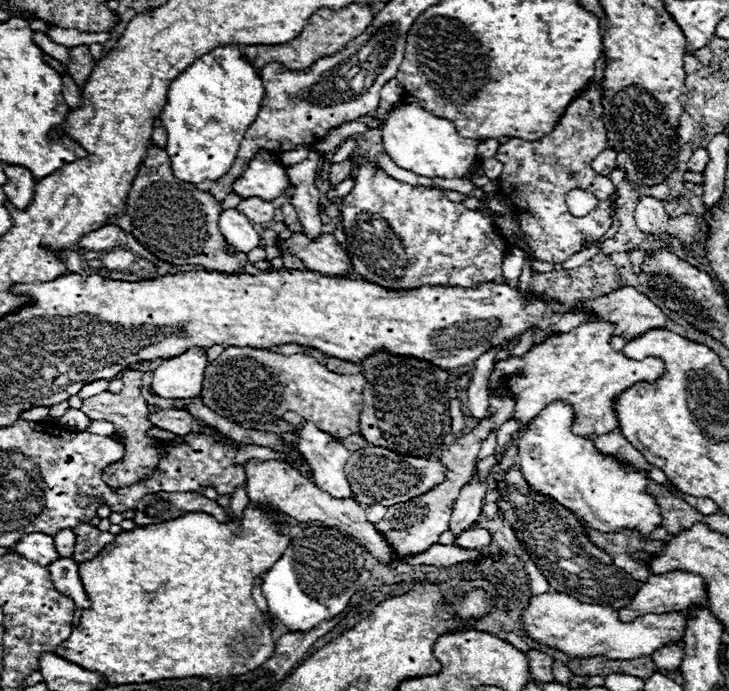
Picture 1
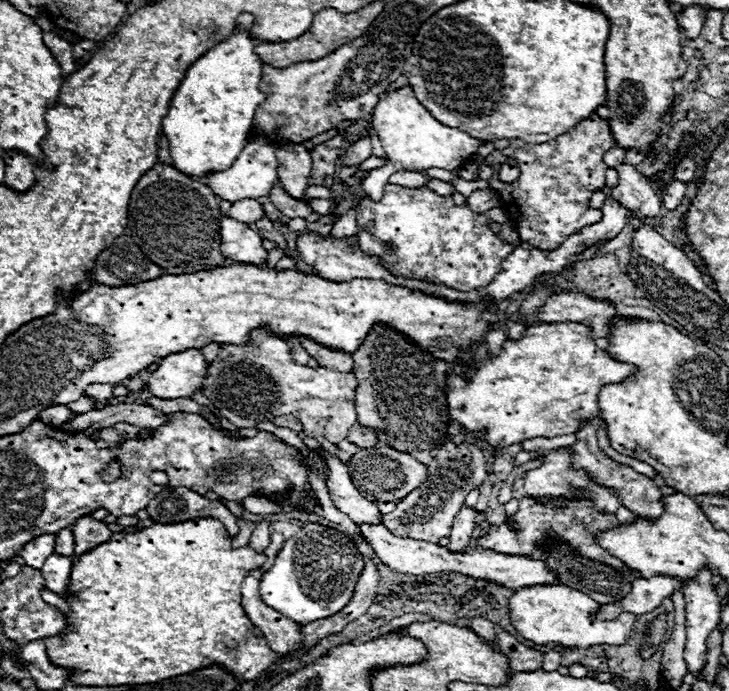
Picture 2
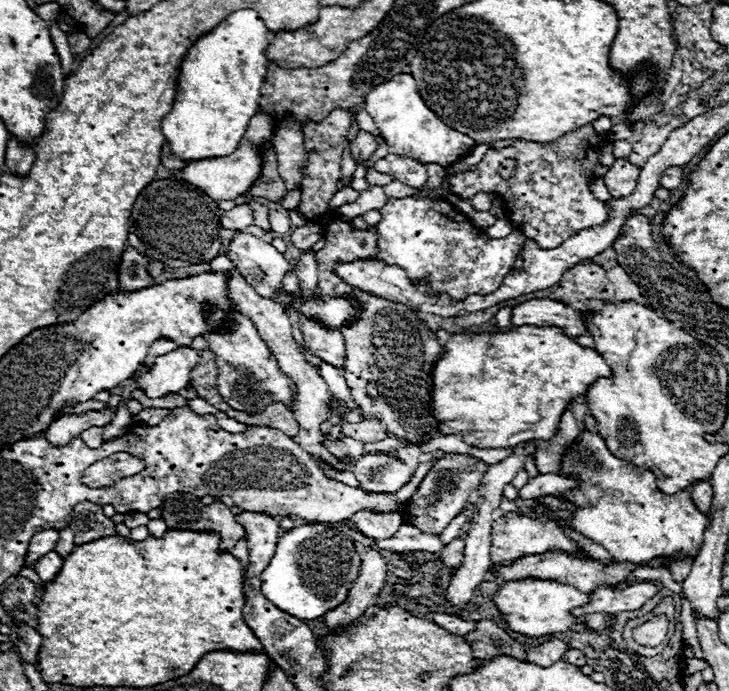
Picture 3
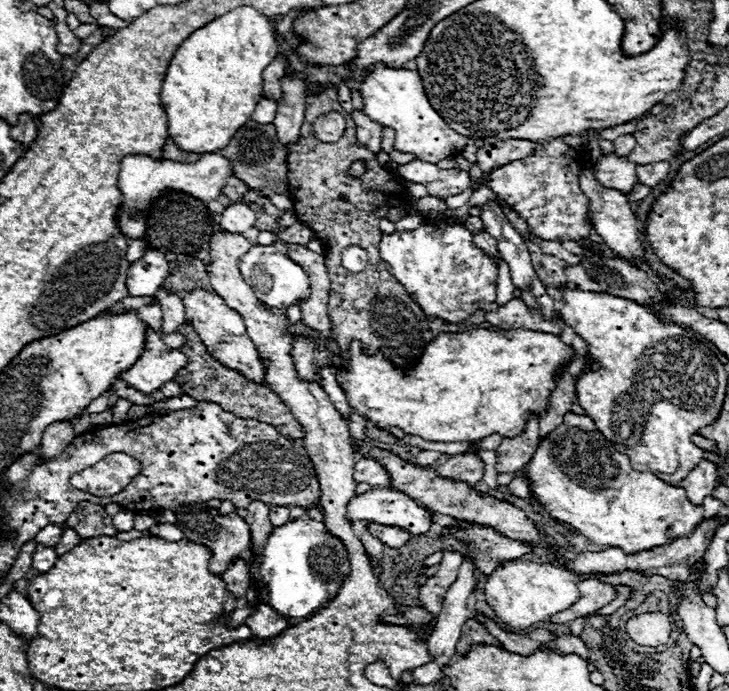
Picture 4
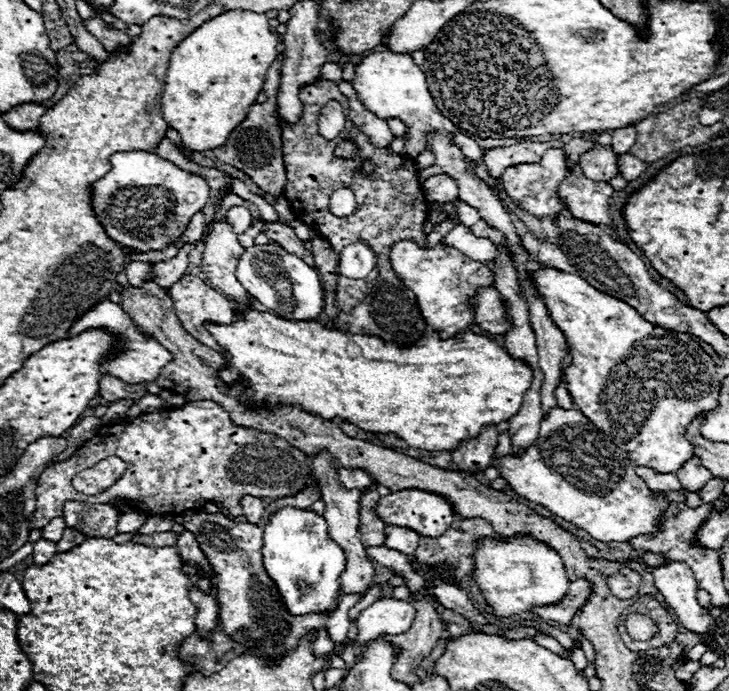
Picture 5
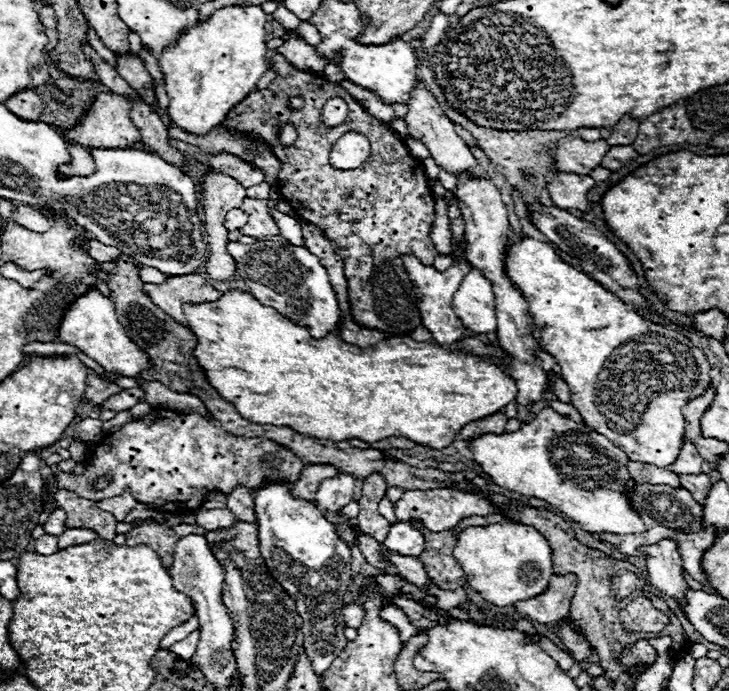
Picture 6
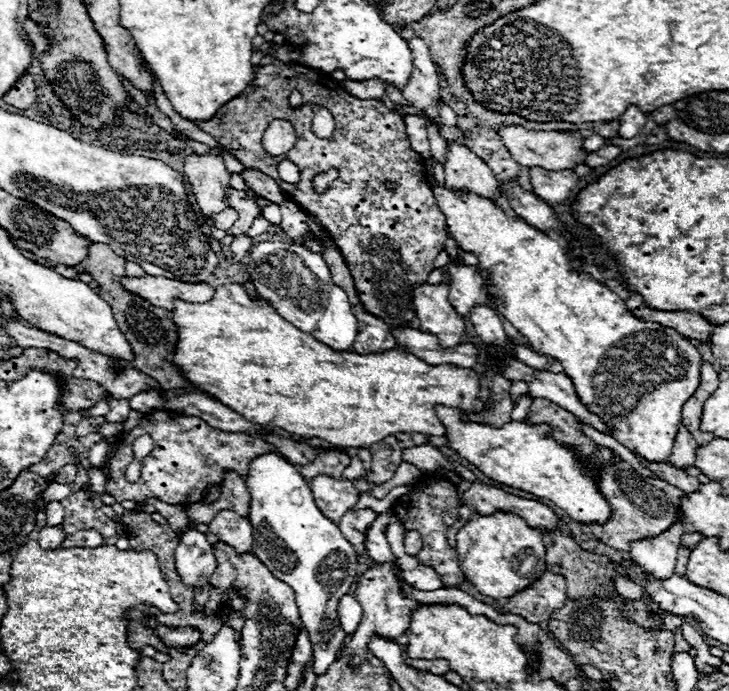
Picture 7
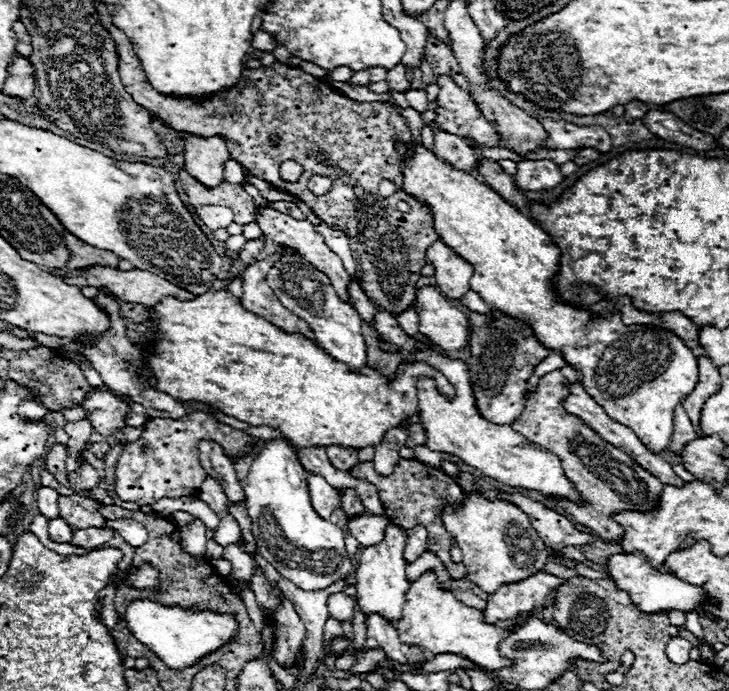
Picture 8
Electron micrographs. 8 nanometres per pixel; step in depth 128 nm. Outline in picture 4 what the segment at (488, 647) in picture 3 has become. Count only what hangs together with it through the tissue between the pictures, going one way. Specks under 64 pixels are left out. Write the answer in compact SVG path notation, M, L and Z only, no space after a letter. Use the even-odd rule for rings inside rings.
M466 620L464 626L462 626L462 632L460 632L460 640L456 644L456 652L458 654L464 654L468 652L468 646L470 644L496 644L496 646L502 646L500 642L492 640L492 636L484 630L484 626L480 626L476 620Z

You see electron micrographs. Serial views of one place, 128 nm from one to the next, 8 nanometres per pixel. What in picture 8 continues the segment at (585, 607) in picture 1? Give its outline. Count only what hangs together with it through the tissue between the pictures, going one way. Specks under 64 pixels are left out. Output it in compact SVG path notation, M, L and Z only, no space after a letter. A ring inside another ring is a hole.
M464 494L464 500L458 504L446 502L442 514L446 530L462 550L466 578L480 586L482 592L492 594L502 584L524 580L540 572L548 562L550 550L530 526L528 516L508 500L486 500L482 494Z

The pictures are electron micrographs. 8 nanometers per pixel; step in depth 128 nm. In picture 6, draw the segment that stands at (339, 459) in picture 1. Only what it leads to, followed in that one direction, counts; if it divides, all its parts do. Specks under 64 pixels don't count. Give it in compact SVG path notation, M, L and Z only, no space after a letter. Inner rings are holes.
M398 522L390 528L384 546L400 552L402 556L420 556L420 552L424 550L424 536L416 528L412 528L410 522Z

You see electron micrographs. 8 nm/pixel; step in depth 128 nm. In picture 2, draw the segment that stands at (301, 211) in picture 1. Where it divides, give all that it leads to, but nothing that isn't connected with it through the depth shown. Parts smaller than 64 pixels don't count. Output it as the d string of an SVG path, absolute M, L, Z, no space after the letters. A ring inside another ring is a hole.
M290 140L276 142L278 156L278 178L284 184L284 190L302 200L304 190L308 188L308 176L312 172L312 158L304 144L294 144Z

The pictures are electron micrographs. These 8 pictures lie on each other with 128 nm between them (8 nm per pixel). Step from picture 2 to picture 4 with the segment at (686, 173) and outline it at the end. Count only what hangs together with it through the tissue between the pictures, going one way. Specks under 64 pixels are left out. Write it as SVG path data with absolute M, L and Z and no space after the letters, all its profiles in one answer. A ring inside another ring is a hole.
M638 164L636 166L636 176L638 176L638 182L640 184L646 184L646 186L656 186L662 178L668 176L668 170L670 170L670 164Z

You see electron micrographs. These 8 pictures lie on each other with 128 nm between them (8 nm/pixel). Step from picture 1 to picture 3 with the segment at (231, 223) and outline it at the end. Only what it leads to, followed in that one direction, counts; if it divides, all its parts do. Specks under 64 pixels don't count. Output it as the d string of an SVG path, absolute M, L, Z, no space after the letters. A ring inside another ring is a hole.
M238 234L232 238L232 242L226 246L226 254L234 262L236 270L262 298L276 298L276 294L282 290L286 272L292 270L292 264L284 258L284 254L252 234ZM252 268L262 268L264 278L254 278Z

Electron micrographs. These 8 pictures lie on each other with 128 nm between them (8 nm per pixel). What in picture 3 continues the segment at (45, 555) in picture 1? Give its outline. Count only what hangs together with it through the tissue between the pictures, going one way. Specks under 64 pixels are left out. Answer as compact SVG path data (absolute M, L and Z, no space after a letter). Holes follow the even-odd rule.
M42 530L42 532L38 532L38 534L30 540L30 548L28 548L26 562L36 564L36 560L42 556L42 552L54 550L56 542L58 542L58 530Z

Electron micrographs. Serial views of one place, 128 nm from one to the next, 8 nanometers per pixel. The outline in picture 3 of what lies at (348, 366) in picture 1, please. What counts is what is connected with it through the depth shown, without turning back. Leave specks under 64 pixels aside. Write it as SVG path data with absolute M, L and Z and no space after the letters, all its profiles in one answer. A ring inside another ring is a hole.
M300 316L300 330L312 354L330 362L332 366L344 364L344 340L338 328L326 328L318 320Z

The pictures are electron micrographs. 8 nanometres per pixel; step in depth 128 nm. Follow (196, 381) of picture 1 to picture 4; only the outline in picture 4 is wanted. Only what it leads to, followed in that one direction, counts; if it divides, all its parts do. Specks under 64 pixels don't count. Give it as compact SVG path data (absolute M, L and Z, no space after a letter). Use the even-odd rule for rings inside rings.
M148 328L142 356L134 362L134 366L122 372L120 378L128 386L150 394L152 390L158 390L162 384L170 382L186 362L188 358L180 350L168 348L160 340L160 336L152 328Z

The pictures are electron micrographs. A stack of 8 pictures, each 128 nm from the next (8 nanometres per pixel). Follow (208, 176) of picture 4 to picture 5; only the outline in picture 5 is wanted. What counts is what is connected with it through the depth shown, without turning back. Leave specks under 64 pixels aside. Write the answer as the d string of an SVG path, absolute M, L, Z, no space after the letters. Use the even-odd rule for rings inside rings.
M132 150L132 152L116 152L108 160L112 164L110 172L92 184L92 210L96 214L96 220L110 238L134 252L164 250L172 242L178 242L184 236L192 216L200 212L208 202L210 186L206 184L204 178L180 170L172 162L160 158L158 154L146 150Z

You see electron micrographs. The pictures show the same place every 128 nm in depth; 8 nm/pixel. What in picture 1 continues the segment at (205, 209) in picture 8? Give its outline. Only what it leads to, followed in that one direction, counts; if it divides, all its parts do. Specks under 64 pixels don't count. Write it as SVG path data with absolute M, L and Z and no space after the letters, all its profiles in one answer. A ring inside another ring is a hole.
M246 198L236 206L236 210L240 210L244 216L248 216L248 220L252 220L256 224L264 224L274 218L272 202L266 202L260 198Z

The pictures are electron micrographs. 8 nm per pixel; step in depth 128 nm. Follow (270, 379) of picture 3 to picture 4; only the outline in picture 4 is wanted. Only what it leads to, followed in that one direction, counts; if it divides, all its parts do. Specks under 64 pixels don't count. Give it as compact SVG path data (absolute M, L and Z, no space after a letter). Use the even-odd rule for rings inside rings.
M192 288L192 292L188 292L182 298L182 302L184 302L186 322L190 322L192 328L198 332L198 336L204 342L204 346L208 348L208 352L212 352L212 356L216 356L216 360L220 360L224 366L236 368L248 380L262 384L264 382L264 366L258 358L254 342L246 334L242 316L236 310L228 308L226 302L218 294L206 292L204 288Z

